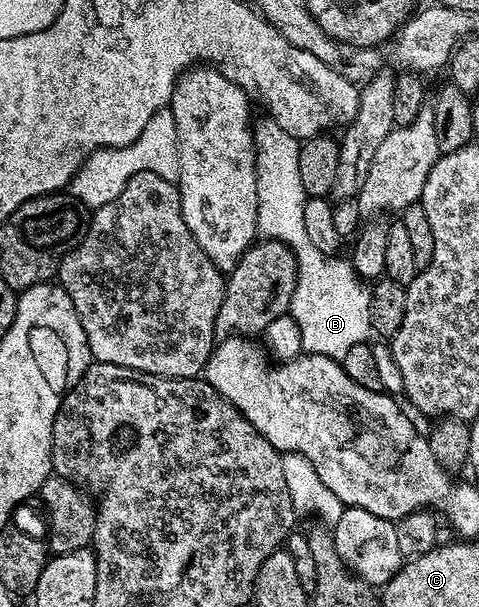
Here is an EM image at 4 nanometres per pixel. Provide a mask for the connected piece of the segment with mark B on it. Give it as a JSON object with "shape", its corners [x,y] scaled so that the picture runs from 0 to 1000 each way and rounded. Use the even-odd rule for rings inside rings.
{"shape":[[[547,188],[528,199],[530,278],[537,293],[537,387],[545,394],[593,399],[620,428],[620,465],[610,484],[603,517],[620,530],[630,554],[630,573],[641,585],[693,588],[712,595],[737,570],[766,565],[779,549],[770,473],[758,466],[724,427],[706,428],[662,410],[637,382],[635,339],[639,315],[626,292],[626,234],[610,227],[566,191]]]}

